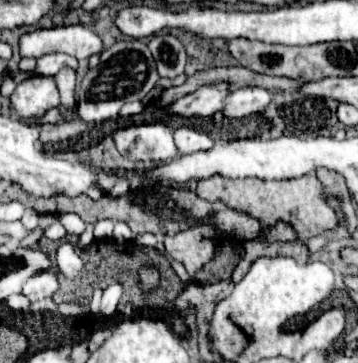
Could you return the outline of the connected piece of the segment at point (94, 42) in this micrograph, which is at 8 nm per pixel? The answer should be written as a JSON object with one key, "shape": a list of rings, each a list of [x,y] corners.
{"shape":[[[58,26],[36,30],[20,38],[20,54],[40,58],[54,52],[64,52],[74,58],[90,58],[104,50],[102,38],[84,26]]]}

